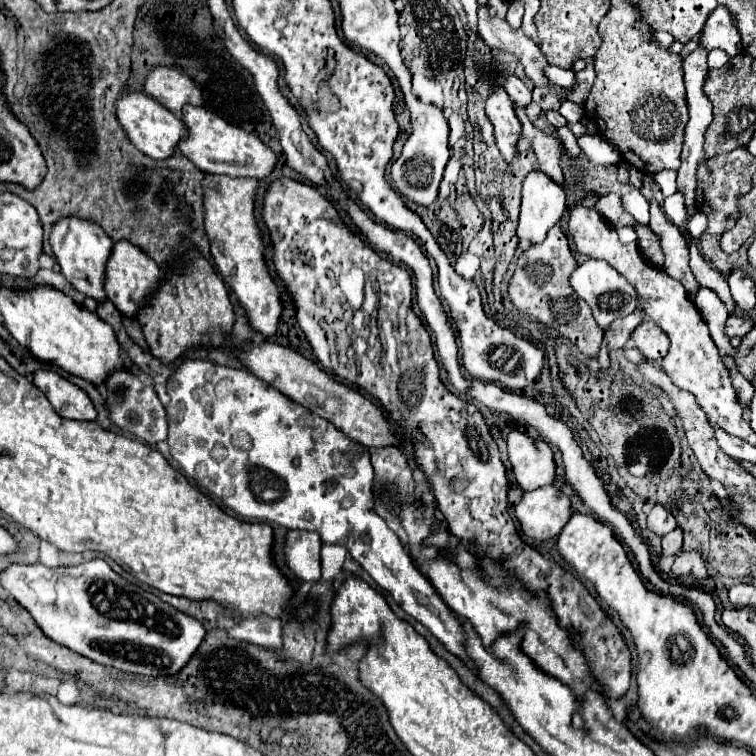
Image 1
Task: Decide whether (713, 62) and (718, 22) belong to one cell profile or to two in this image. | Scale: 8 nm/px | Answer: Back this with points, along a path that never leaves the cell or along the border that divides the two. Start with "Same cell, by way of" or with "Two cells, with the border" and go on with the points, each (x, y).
Two cells, with the border (707, 52), (711, 52), (715, 49), (720, 49), (724, 50), (724, 52), (727, 52), (728, 56), (730, 56), (731, 58)

